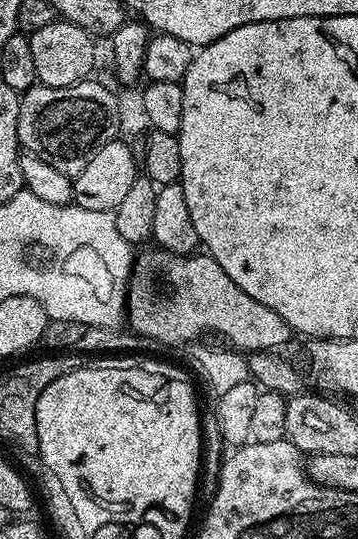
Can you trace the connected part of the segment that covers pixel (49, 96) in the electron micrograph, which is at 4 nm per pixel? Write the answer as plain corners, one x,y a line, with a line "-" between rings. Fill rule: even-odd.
94,80
76,82
67,88
35,85
20,95
17,141
27,154
39,156
51,168
76,176
87,168
87,160
103,148
103,144
118,137
119,108
117,95
112,89
100,86

